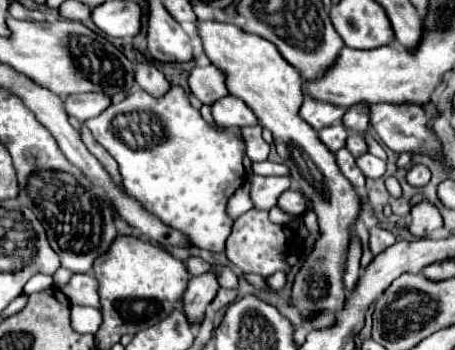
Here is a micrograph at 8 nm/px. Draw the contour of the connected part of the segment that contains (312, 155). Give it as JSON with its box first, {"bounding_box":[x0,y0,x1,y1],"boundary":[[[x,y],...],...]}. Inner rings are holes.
{"bounding_box":[196,19,360,319],"boundary":[[[204,19],[196,23],[196,33],[202,39],[204,53],[208,55],[212,65],[224,73],[230,95],[248,103],[252,113],[260,119],[260,125],[272,131],[278,155],[282,157],[282,163],[290,169],[294,185],[310,197],[314,213],[318,215],[320,235],[314,245],[314,251],[304,259],[304,265],[296,275],[292,287],[292,305],[298,307],[300,317],[304,319],[322,309],[338,311],[338,307],[344,307],[346,301],[342,289],[342,261],[350,241],[350,225],[360,213],[360,197],[348,183],[348,179],[340,173],[334,155],[326,151],[316,131],[308,127],[308,123],[304,123],[298,115],[298,109],[304,99],[302,77],[298,69],[294,69],[280,55],[274,43],[266,41],[260,35],[248,33],[232,23]]]}

